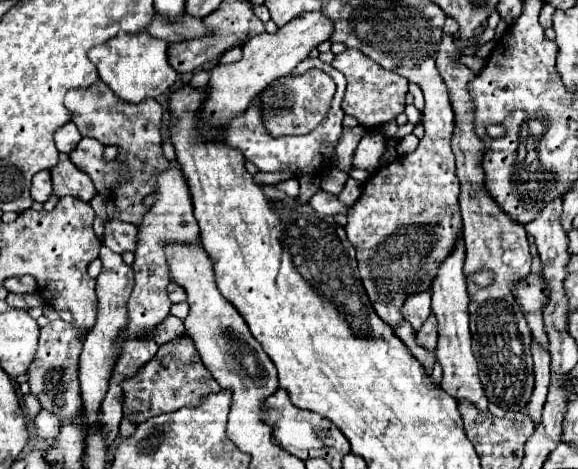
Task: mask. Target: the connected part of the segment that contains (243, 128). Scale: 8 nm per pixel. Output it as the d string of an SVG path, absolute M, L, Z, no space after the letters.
M304 59L294 71L292 75L298 75L298 73L306 73L308 69L322 69L324 73L328 73L334 83L336 83L336 93L332 99L332 105L330 105L330 111L324 119L324 123L320 123L312 133L308 135L300 135L300 137L280 137L280 139L274 139L264 123L262 123L262 117L260 117L260 109L258 109L258 103L254 101L240 117L234 117L232 119L232 125L228 125L228 145L234 147L234 149L240 149L244 153L244 157L248 161L252 161L260 171L270 171L270 173L276 173L276 171L290 171L294 173L294 177L300 177L304 173L308 175L322 175L328 171L330 167L330 161L332 161L332 153L334 153L334 147L342 135L342 119L344 119L344 111L340 109L340 103L342 103L342 97L344 97L344 89L346 89L346 79L344 75L334 69L332 65L328 63L322 63L320 59Z

